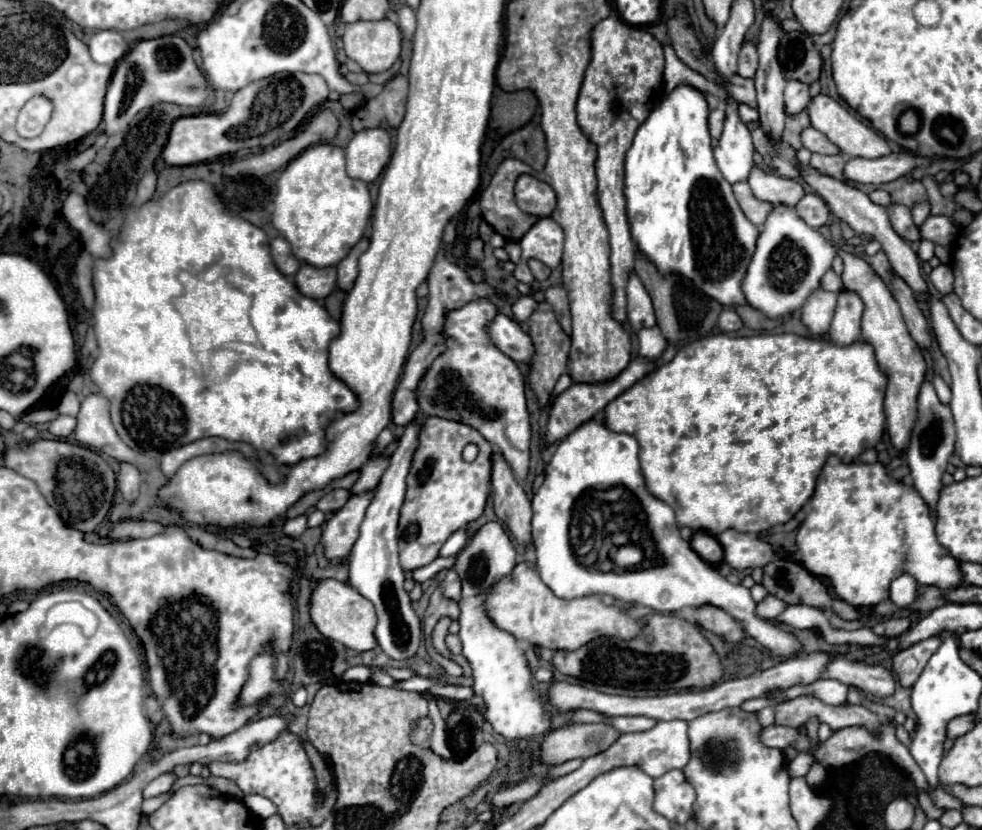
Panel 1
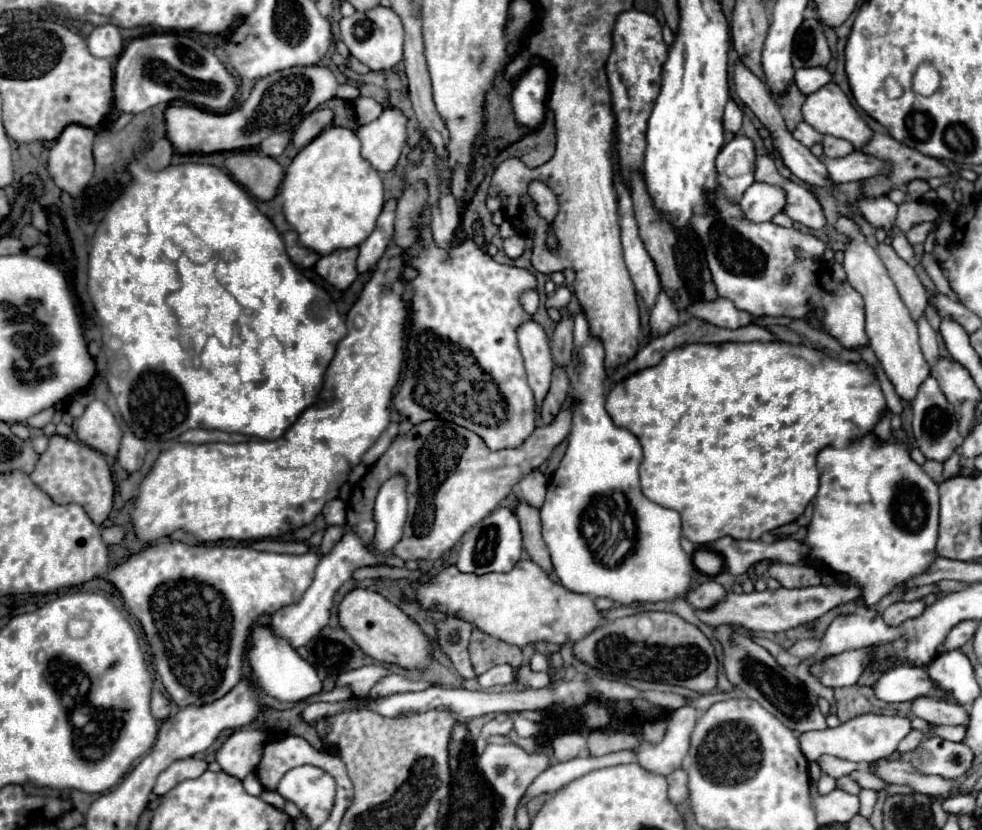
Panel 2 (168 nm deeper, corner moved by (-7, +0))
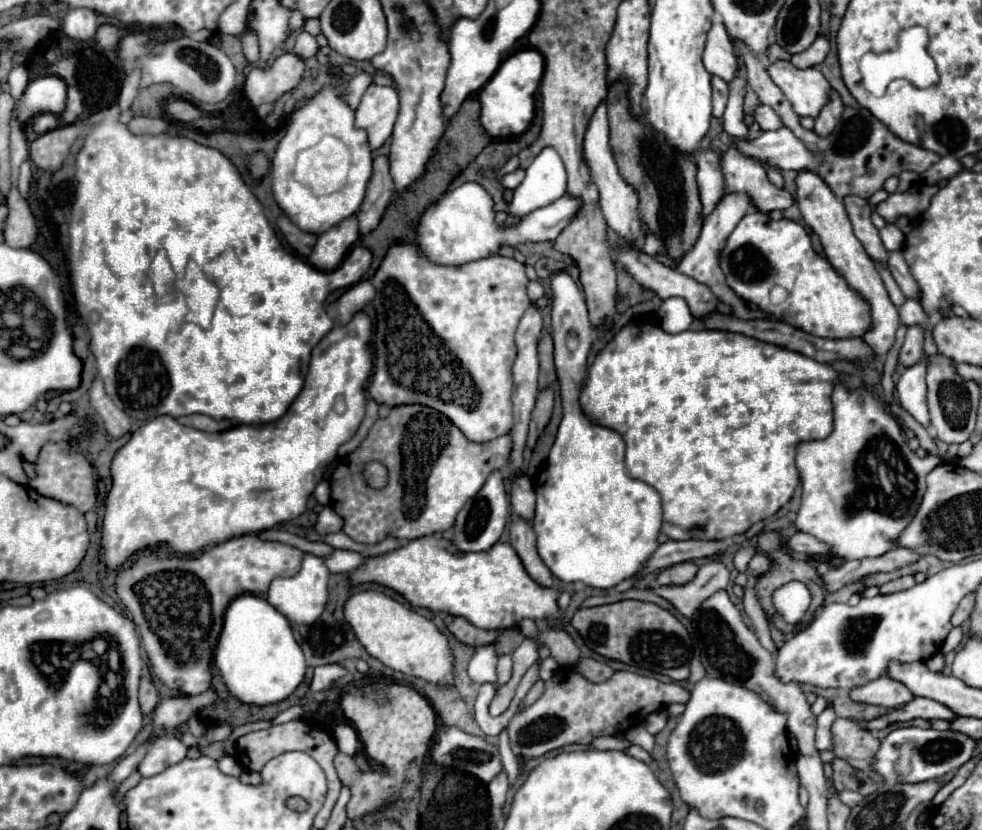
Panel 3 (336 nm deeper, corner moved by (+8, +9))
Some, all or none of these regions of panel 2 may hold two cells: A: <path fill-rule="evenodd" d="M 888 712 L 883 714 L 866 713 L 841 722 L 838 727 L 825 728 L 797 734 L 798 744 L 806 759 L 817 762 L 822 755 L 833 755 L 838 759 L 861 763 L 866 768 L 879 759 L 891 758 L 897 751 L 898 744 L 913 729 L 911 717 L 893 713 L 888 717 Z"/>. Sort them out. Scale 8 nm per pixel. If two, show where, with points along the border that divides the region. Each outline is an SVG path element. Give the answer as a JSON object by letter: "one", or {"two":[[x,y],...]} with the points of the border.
{"A":"one"}

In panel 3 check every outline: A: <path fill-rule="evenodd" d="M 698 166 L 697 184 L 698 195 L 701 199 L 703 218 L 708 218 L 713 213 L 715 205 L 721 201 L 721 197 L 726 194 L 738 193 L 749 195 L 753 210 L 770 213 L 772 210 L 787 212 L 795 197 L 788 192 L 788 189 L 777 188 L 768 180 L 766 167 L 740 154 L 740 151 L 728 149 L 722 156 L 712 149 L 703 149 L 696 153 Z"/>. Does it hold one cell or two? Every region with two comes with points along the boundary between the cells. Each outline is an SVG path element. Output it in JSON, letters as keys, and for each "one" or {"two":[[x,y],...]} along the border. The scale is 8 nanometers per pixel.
{"A":{"two":[[722,156],[719,166],[723,175],[724,194]]}}

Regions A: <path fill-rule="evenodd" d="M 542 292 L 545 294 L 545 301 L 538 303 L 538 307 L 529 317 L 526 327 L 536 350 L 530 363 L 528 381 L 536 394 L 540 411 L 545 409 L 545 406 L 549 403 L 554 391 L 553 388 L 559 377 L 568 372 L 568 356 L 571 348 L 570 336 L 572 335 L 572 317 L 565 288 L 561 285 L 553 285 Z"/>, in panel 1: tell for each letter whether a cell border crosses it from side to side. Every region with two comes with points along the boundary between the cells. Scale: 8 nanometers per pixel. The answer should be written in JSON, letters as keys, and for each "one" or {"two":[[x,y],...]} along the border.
{"A":{"two":[[546,299],[546,302],[552,308],[554,319],[569,336]]}}

